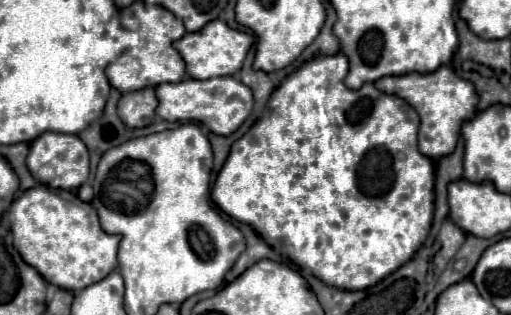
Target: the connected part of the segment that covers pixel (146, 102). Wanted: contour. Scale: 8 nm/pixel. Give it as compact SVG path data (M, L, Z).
M154 87L124 93L118 101L118 115L128 127L146 127L154 119L158 99Z

